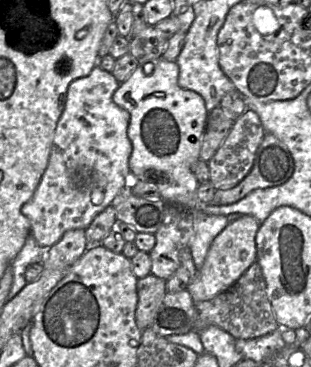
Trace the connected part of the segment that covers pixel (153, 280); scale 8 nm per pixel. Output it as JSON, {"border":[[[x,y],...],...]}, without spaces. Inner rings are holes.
{"border":[[[152,273],[137,281],[138,303],[135,320],[143,331],[150,327],[167,293],[166,280]]]}

